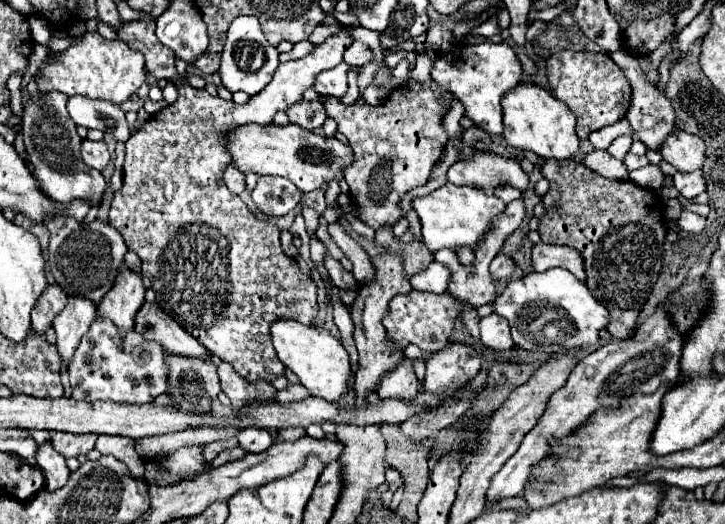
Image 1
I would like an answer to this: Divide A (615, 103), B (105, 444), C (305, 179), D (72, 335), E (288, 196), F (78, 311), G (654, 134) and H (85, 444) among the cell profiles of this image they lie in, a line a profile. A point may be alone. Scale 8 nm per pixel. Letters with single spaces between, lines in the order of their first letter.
A
B
C
D F
E
G
H

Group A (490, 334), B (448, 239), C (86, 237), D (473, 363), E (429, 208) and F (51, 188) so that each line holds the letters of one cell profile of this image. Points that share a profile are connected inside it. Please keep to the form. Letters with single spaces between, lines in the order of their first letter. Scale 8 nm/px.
A
B E
C
D
F

